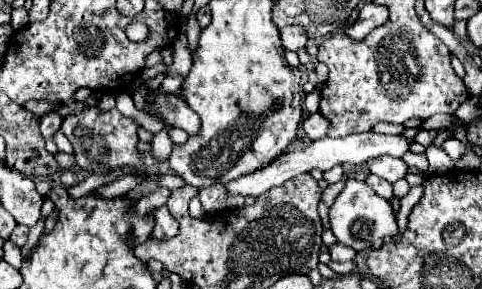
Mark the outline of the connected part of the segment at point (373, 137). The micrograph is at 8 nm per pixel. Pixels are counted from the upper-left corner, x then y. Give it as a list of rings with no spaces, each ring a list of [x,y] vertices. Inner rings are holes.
[[[367,131],[367,133],[359,133],[359,135],[351,135],[351,137],[343,137],[343,139],[317,139],[307,147],[299,147],[299,149],[291,149],[283,155],[279,155],[275,161],[271,161],[267,167],[261,167],[259,171],[253,171],[249,175],[243,175],[235,181],[231,181],[227,185],[227,195],[241,195],[241,197],[259,197],[261,193],[269,191],[275,185],[283,185],[285,181],[297,177],[299,173],[307,173],[311,169],[321,169],[327,171],[335,165],[343,165],[343,163],[353,163],[353,165],[361,165],[367,163],[373,157],[381,157],[381,155],[391,155],[391,157],[403,157],[411,145],[415,143],[415,139],[407,139],[403,135],[383,135],[383,133],[375,133],[375,131]]]

